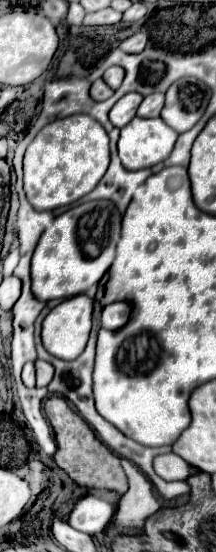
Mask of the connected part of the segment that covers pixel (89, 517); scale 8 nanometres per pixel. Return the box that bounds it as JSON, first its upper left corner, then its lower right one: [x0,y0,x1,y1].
[68,495,116,535]

